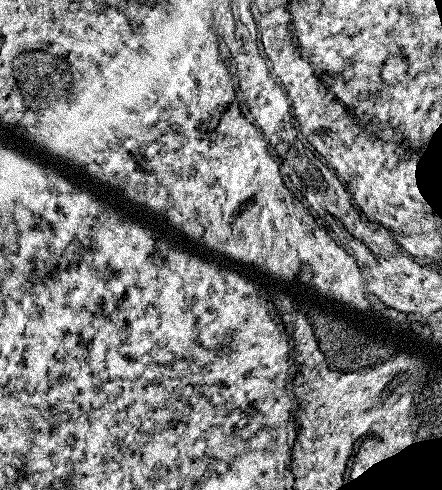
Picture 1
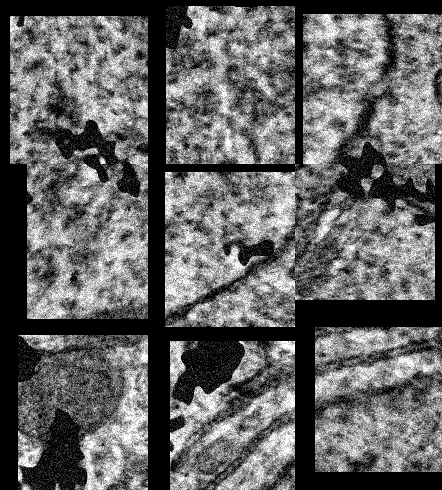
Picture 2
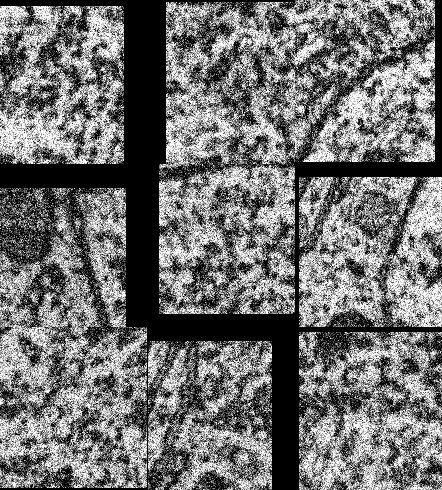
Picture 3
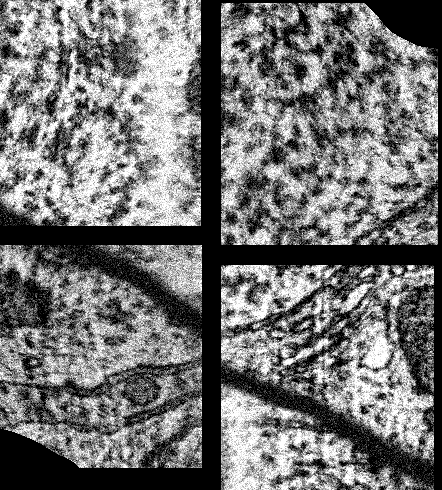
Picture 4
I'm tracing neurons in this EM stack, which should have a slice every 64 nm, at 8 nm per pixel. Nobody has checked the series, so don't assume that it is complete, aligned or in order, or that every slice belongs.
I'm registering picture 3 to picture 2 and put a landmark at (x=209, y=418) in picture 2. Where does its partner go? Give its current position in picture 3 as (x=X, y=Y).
(x=324, y=225)

